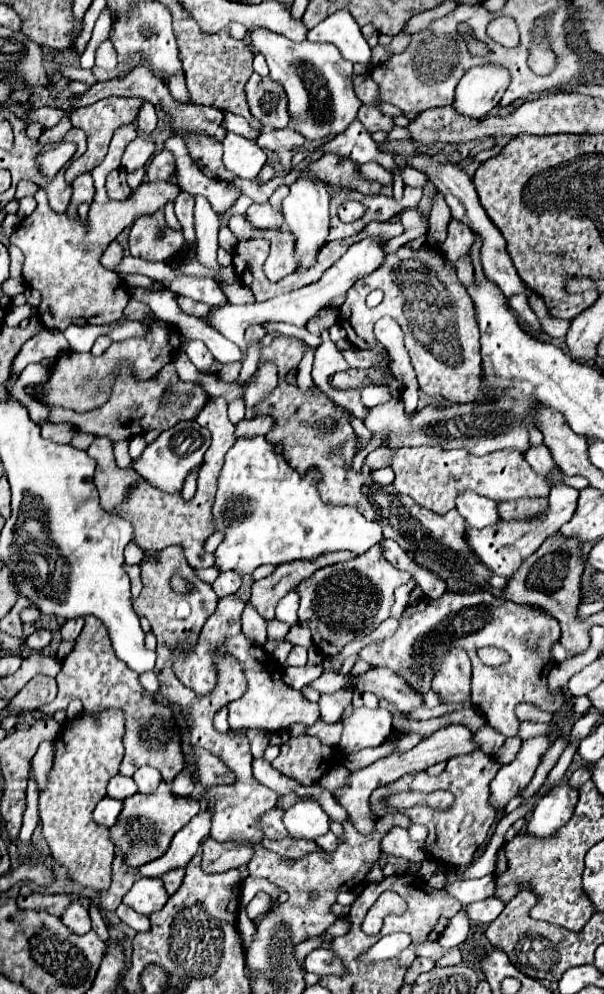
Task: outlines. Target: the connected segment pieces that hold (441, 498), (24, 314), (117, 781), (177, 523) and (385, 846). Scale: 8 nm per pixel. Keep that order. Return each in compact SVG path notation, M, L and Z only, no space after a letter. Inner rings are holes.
M415 446L415 448L377 448L365 462L371 468L391 466L395 472L393 488L399 494L411 496L419 506L445 514L455 508L455 498L463 492L475 492L495 502L519 500L519 498L543 498L543 490L549 490L545 478L537 478L523 454L517 450L497 450L487 456L471 456L465 450L443 450L437 446Z
M23 304L23 306L11 306L11 310L9 310L7 318L5 318L5 324L7 324L7 326L17 326L21 320L31 318L35 312L37 312L37 308L35 308L35 306L31 306L31 304Z
M117 774L109 780L109 786L107 786L107 796L109 798L125 800L125 798L133 796L135 792L137 792L137 784L133 782L133 778L125 778L125 776Z
M221 397L212 398L207 406L199 412L195 421L205 428L209 428L213 442L204 455L203 468L201 468L201 480L197 486L197 492L191 500L185 500L181 492L169 494L145 480L141 474L137 474L133 468L119 468L113 458L113 446L109 438L97 438L87 454L97 460L95 468L95 486L99 490L101 508L125 518L133 526L133 542L141 550L163 550L167 546L181 546L185 550L187 564L191 568L209 568L213 566L213 554L205 554L203 542L211 534L211 504L213 494L217 490L217 474L223 466L223 458L227 450L233 446L233 430L235 426L227 418L227 402Z
M391 828L383 840L381 840L381 848L383 855L379 858L379 866L381 869L387 864L388 856L403 856L403 858L409 858L411 862L419 860L423 862L427 856L425 856L425 850L423 850L423 842L411 842L409 836L407 836L407 830L405 828Z

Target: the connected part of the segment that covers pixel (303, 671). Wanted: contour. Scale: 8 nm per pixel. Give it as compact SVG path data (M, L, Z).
M321 664L319 666L301 666L301 668L287 668L283 674L283 682L287 686L291 686L293 690L301 690L305 684L309 684L311 680L319 678L323 674Z

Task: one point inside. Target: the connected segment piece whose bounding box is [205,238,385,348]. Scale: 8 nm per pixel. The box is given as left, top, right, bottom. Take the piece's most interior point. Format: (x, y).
(298, 307)

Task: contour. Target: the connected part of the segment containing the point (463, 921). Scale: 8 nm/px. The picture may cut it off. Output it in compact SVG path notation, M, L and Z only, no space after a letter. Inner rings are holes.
M465 908L461 912L457 912L453 916L453 922L449 922L449 926L445 928L445 932L441 934L439 938L439 944L443 948L449 948L449 946L455 946L455 944L461 944L465 942L469 936L469 920L465 916Z

